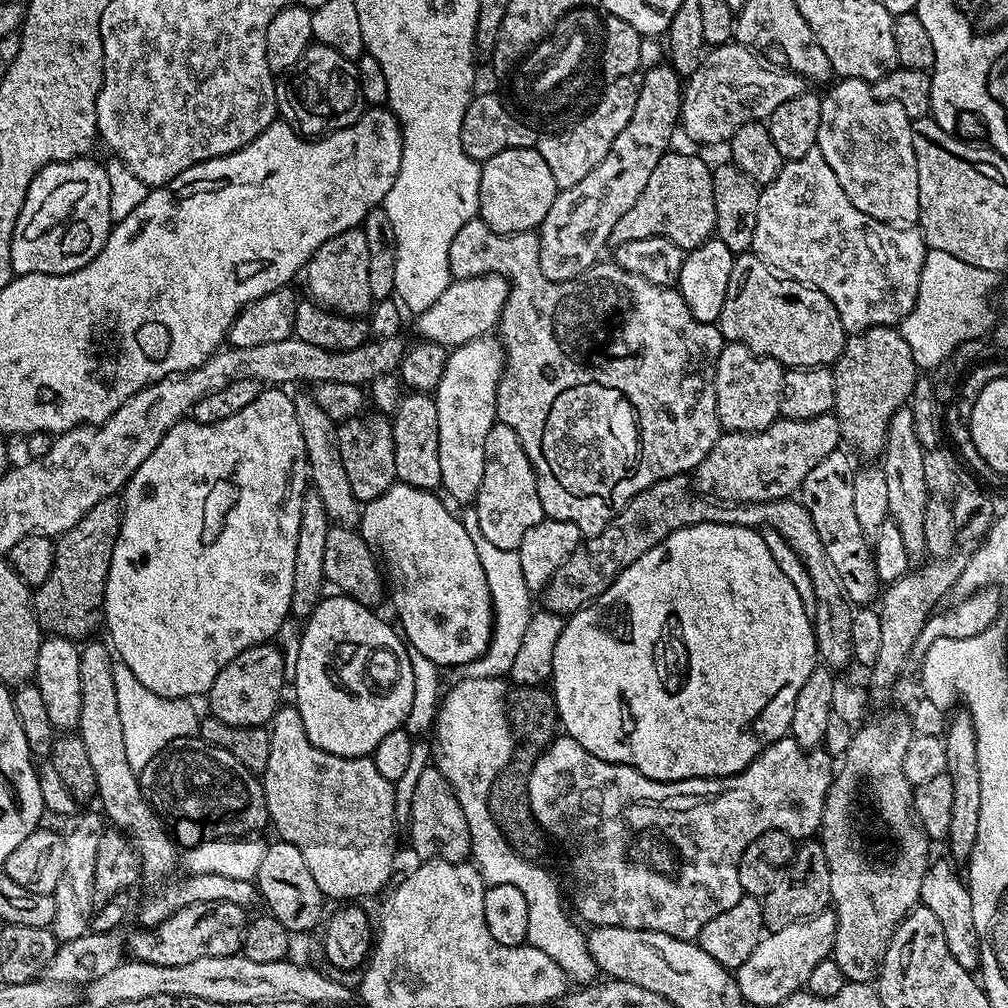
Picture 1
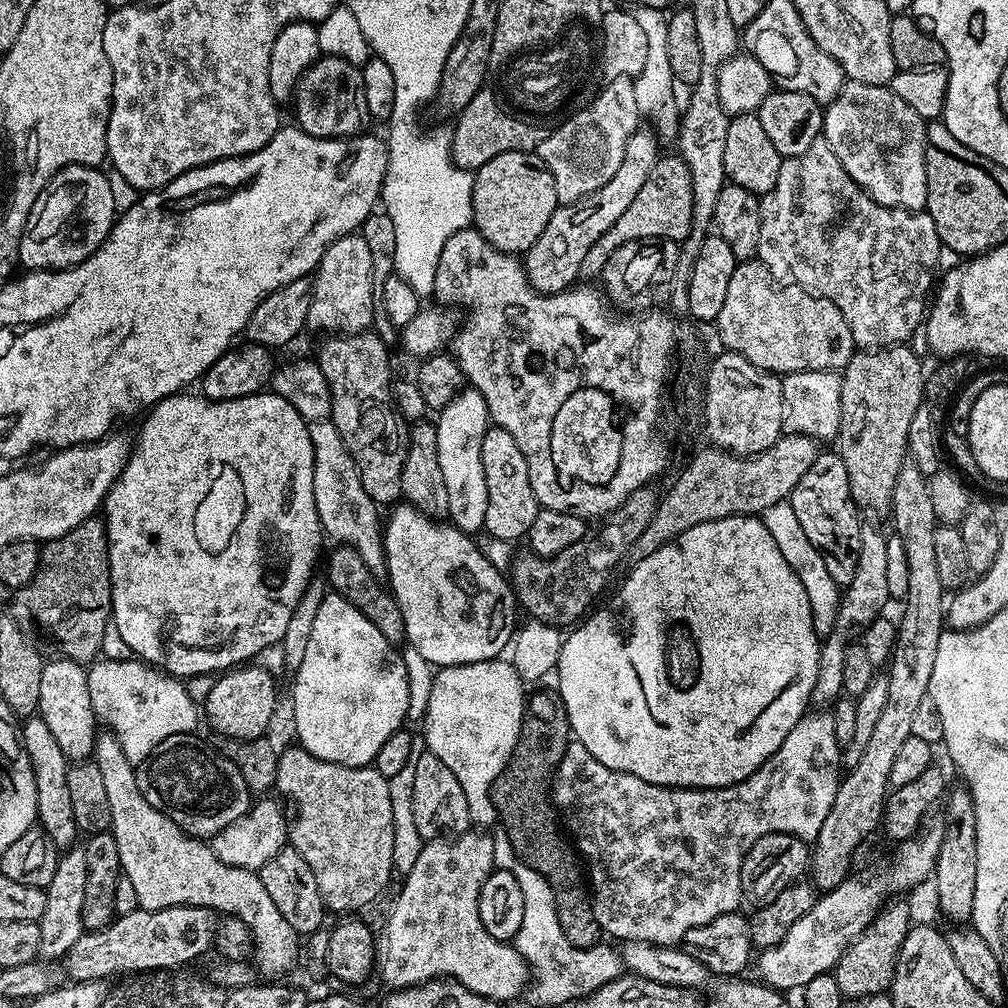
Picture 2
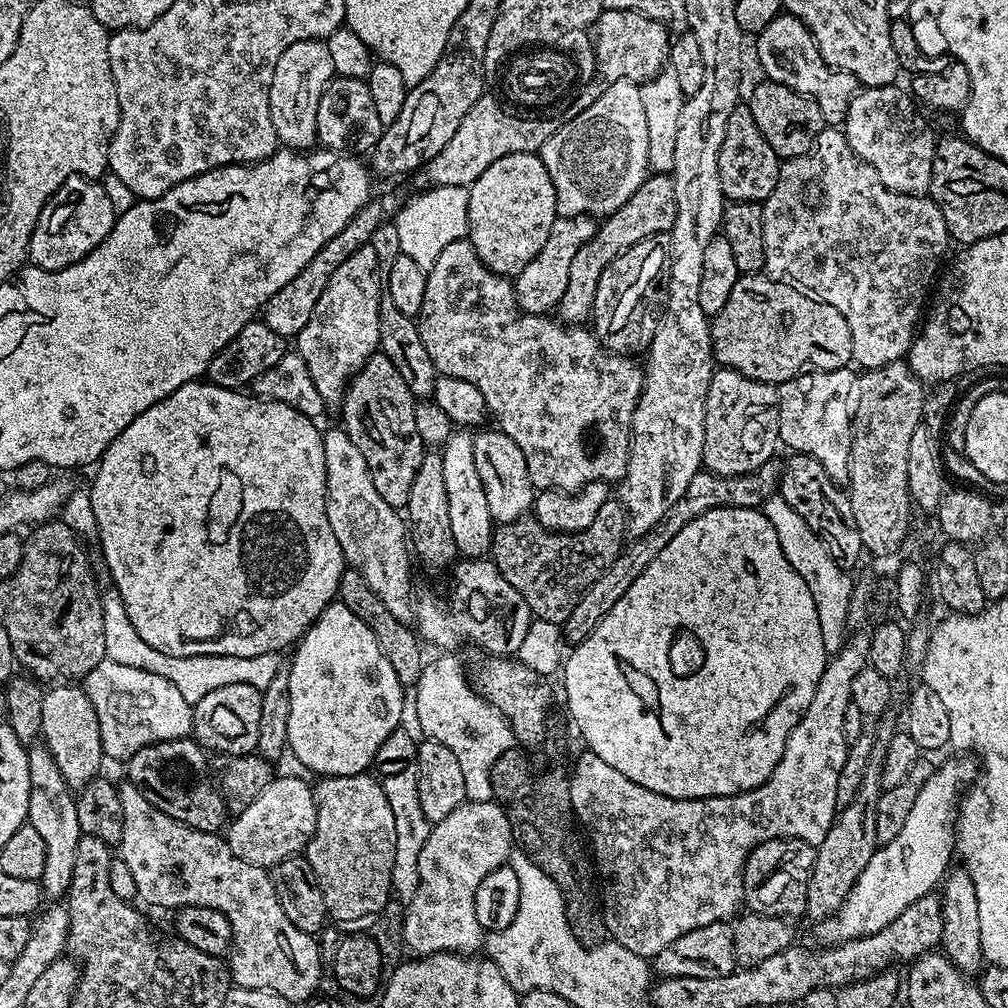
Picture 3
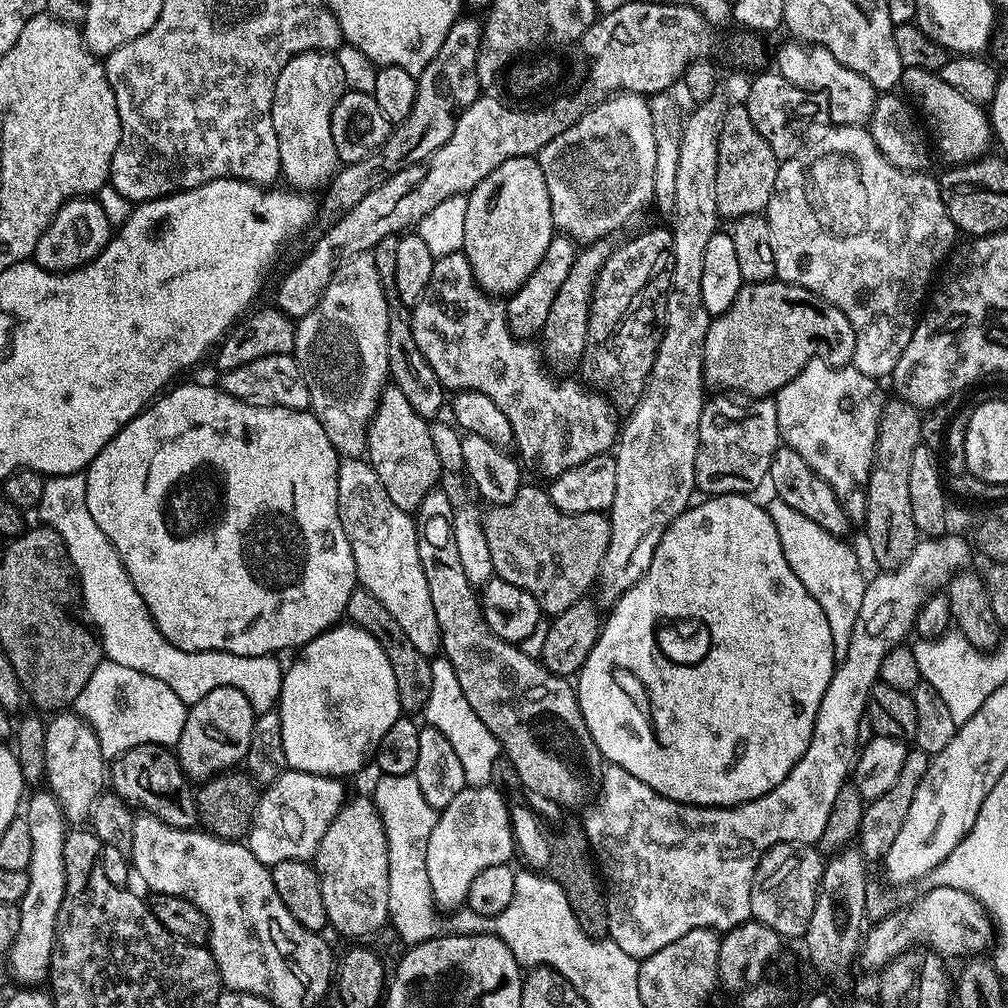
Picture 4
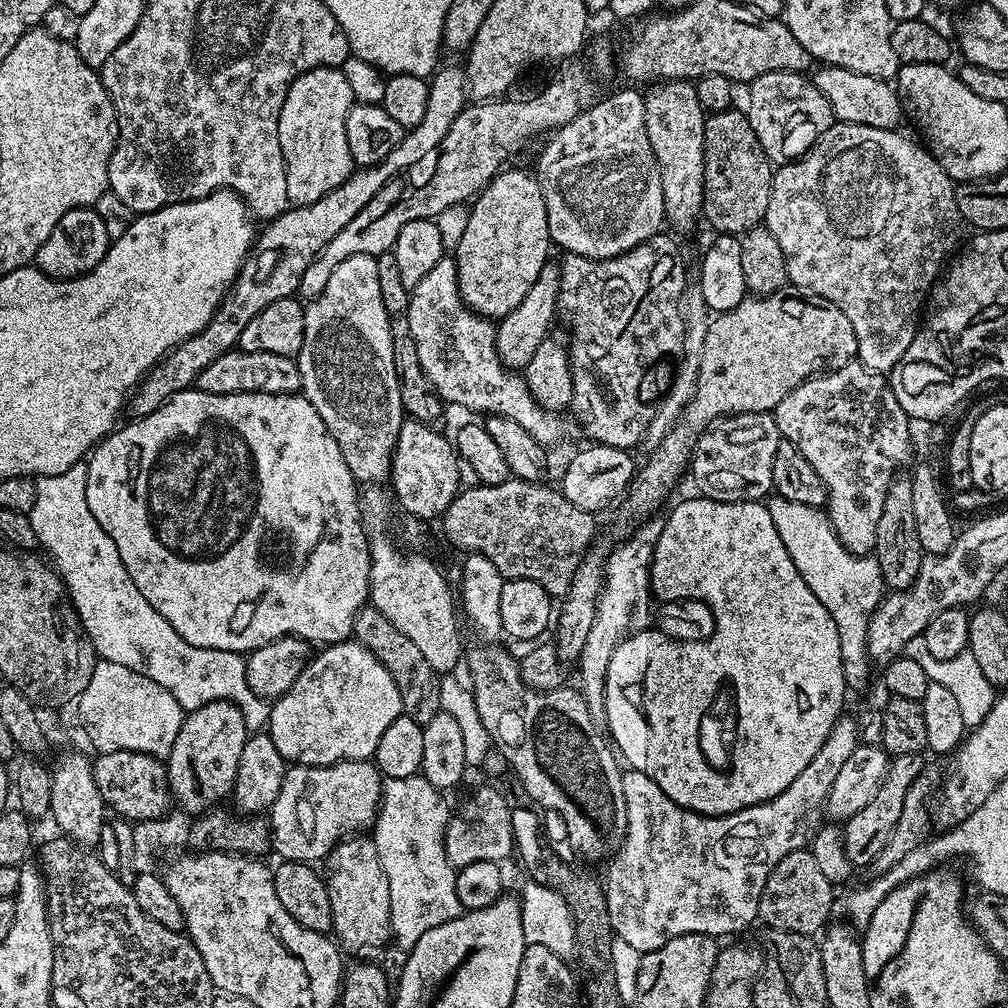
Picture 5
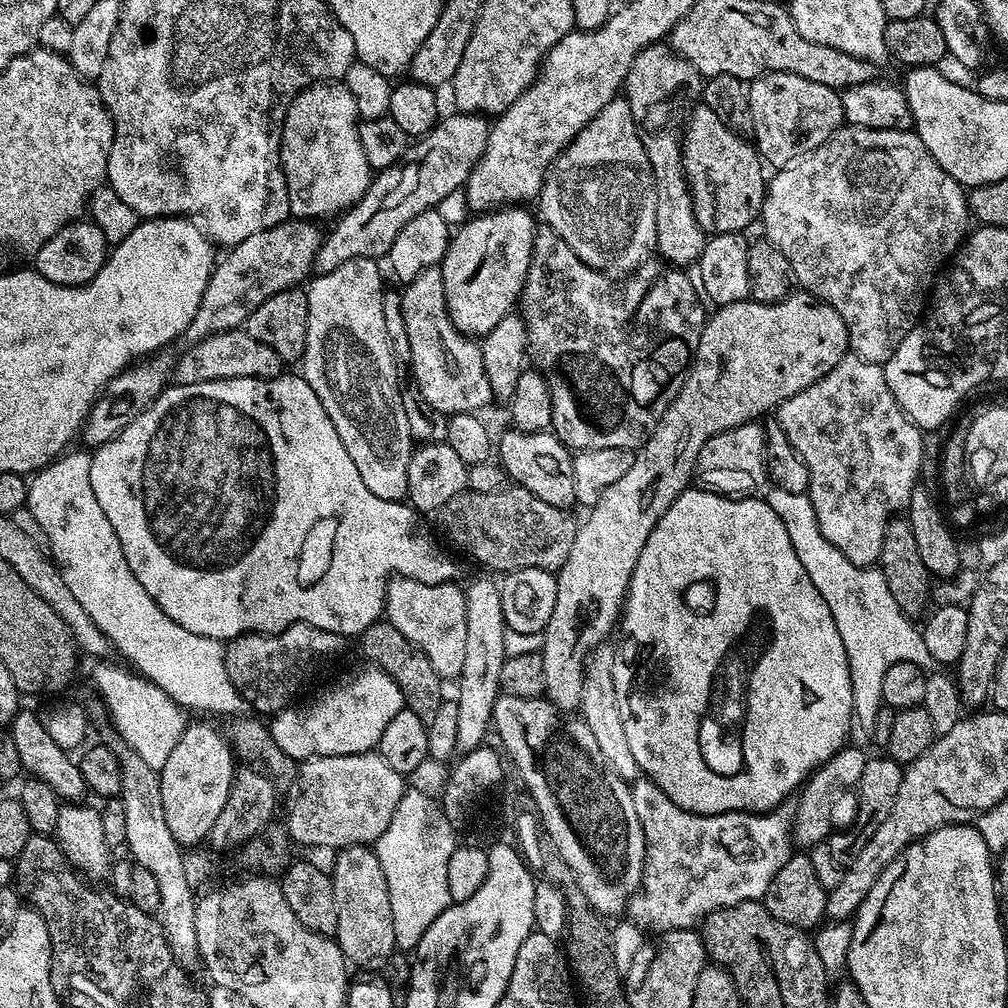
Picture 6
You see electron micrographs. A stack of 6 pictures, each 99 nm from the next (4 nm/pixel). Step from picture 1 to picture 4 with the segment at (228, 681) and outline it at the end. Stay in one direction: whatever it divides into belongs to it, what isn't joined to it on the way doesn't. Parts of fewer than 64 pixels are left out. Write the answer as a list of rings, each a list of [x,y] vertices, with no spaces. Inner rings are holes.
[[[222,686],[218,690],[210,690],[206,698],[191,705],[186,718],[186,726],[182,726],[182,738],[174,746],[176,756],[188,779],[193,782],[203,782],[212,776],[217,776],[220,772],[235,769],[250,750],[250,734],[254,734],[254,722],[257,715],[258,713],[252,708],[250,698],[246,698],[242,690],[234,690],[234,686]]]

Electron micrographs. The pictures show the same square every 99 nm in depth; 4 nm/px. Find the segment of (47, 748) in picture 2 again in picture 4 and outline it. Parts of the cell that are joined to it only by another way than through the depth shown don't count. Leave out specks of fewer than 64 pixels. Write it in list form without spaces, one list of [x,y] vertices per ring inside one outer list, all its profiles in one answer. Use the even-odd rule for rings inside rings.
[[[47,790],[31,796],[32,793],[27,797],[26,811],[23,813],[30,825],[32,838],[30,866],[27,870],[28,885],[19,903],[18,938],[14,938],[14,946],[6,954],[6,960],[12,967],[12,976],[17,980],[15,983],[20,986],[40,986],[49,979],[52,949],[56,947],[56,915],[66,890],[62,846],[69,829],[62,814],[62,806],[58,806],[54,794]]]

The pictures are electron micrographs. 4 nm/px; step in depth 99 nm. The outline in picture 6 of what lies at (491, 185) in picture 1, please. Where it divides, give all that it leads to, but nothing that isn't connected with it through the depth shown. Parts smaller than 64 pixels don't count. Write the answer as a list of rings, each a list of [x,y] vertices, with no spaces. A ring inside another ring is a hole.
[[[509,206],[498,208],[495,212],[473,215],[473,220],[466,221],[461,226],[460,233],[457,231],[451,237],[444,259],[438,265],[446,290],[446,306],[450,318],[458,331],[469,338],[484,337],[517,307],[520,291],[524,289],[528,267],[532,262],[538,227],[537,217],[532,217],[526,209],[524,206]]]

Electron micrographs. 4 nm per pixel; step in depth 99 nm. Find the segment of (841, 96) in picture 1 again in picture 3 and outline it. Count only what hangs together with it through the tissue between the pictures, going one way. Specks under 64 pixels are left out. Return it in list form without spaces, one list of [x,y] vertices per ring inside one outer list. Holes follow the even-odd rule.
[[[887,84],[857,91],[847,110],[844,133],[851,149],[874,167],[886,187],[918,196],[932,187],[933,158],[938,138],[915,97],[905,87],[900,87],[898,84]]]

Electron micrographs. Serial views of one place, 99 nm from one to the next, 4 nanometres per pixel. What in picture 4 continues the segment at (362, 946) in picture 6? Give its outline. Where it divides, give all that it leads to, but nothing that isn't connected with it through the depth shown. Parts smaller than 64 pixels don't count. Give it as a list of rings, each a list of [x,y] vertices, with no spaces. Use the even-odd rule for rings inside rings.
[[[367,795],[349,799],[338,810],[334,822],[322,834],[322,842],[314,857],[314,867],[322,886],[322,902],[326,902],[329,925],[337,928],[344,936],[375,937],[376,933],[389,923],[390,906],[389,863],[387,862],[387,836],[383,820],[375,802]]]

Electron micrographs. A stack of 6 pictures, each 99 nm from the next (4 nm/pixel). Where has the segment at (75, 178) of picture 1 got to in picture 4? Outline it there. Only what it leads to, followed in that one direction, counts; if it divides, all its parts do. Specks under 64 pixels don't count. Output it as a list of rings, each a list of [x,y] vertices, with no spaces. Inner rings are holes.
[[[77,198],[68,200],[54,214],[50,226],[38,238],[38,246],[34,253],[34,262],[47,272],[72,272],[81,268],[107,246],[114,235],[114,225],[106,222],[106,214],[102,214],[102,206],[96,198]]]

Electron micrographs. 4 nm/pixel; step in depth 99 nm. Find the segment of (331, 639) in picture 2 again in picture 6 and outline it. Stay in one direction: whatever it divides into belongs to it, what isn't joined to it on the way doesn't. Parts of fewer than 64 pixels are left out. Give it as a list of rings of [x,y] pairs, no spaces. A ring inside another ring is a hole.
[[[365,667],[365,672],[356,672],[349,680],[328,688],[317,700],[304,704],[301,708],[289,706],[275,713],[270,720],[270,731],[274,742],[291,760],[303,762],[313,760],[315,756],[345,756],[359,752],[373,751],[382,738],[382,730],[390,723],[390,718],[403,710],[402,690],[379,668]]]

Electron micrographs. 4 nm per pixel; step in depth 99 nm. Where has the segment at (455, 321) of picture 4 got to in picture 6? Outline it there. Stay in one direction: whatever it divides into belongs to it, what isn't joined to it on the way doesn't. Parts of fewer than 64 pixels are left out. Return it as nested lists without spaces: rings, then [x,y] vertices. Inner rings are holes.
[[[439,267],[424,269],[400,292],[406,338],[410,338],[412,379],[426,402],[445,414],[479,413],[483,404],[493,403],[490,382],[482,366],[480,344],[458,331],[448,313],[446,290]]]

